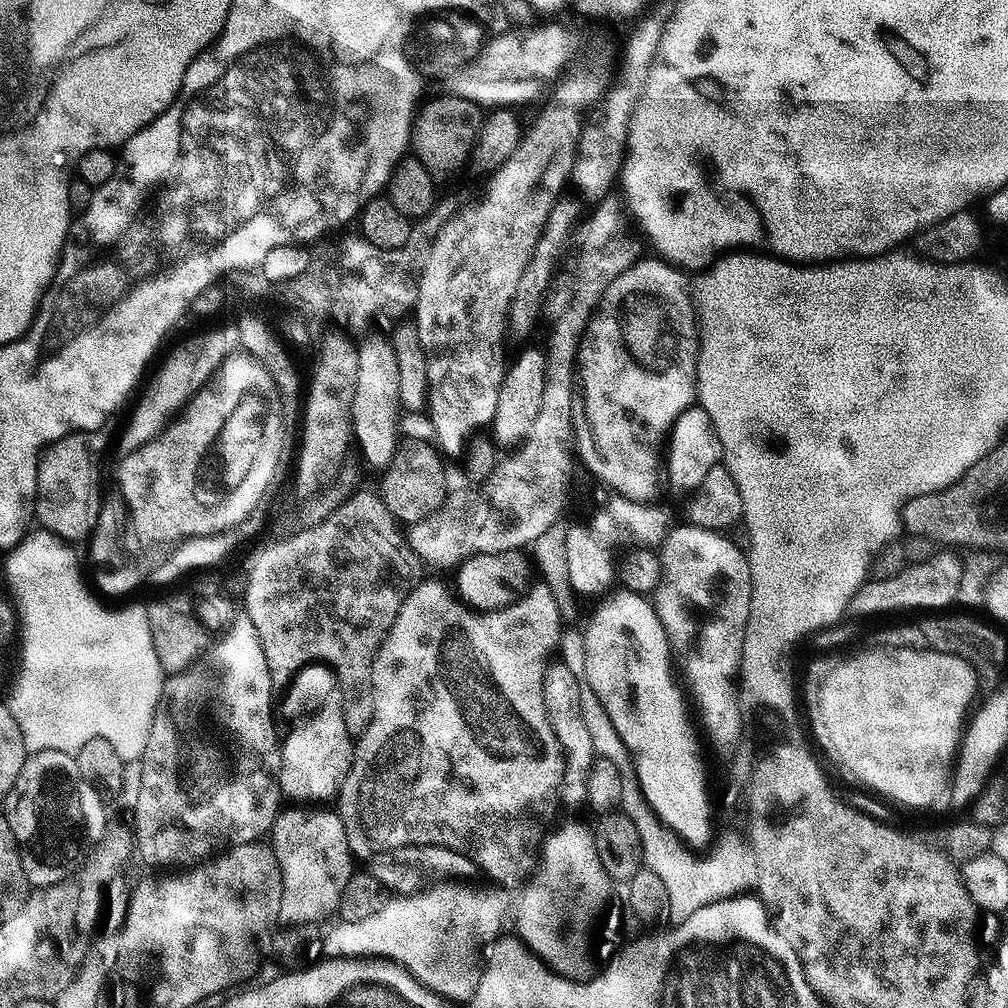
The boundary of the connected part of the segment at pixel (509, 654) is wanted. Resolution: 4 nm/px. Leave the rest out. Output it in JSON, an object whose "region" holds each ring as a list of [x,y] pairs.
{"region":[[[425,579],[416,585],[402,602],[394,626],[386,634],[382,646],[372,663],[372,693],[374,714],[370,726],[355,741],[352,765],[338,789],[338,811],[344,819],[348,845],[357,857],[376,858],[381,854],[397,852],[400,847],[415,844],[433,844],[449,847],[470,857],[477,867],[493,876],[499,887],[519,889],[538,867],[545,836],[553,827],[556,806],[561,803],[560,787],[563,785],[563,749],[551,729],[543,698],[543,678],[554,653],[560,647],[562,615],[550,586],[537,582],[524,597],[513,599],[505,608],[490,612],[477,612],[443,588],[436,580]]]}

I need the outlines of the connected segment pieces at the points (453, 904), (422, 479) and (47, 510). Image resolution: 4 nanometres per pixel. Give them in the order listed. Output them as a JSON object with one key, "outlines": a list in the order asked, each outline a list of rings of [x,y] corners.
{"outlines":[[[[441,882],[427,887],[412,895],[397,895],[389,898],[378,914],[362,918],[362,922],[340,920],[332,929],[323,933],[323,955],[328,958],[383,958],[405,968],[411,976],[430,991],[443,996],[445,1000],[459,1002],[471,1001],[480,986],[480,947],[501,935],[504,924],[504,911],[509,911],[510,904],[504,901],[505,893],[482,892],[476,888],[466,888],[462,882]]],[[[408,440],[397,447],[394,458],[383,473],[384,485],[378,488],[378,492],[390,514],[394,514],[401,525],[411,526],[422,522],[446,503],[450,485],[444,477],[444,463],[445,457],[438,451],[435,443]]],[[[107,431],[72,432],[41,451],[36,475],[35,519],[39,527],[65,542],[87,541],[100,521],[100,455],[108,448]]]]}

